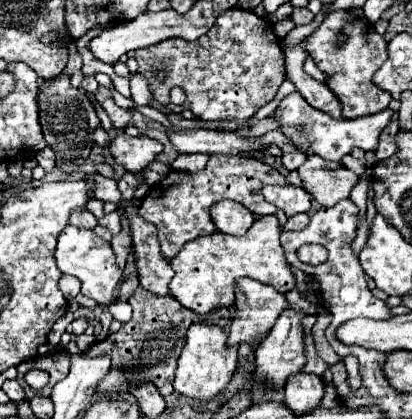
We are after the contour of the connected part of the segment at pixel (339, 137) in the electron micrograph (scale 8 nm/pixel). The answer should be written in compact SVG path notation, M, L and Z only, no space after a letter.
M294 91L290 95L286 95L278 109L274 111L274 119L280 123L280 133L286 135L286 139L302 153L308 155L308 151L312 155L318 155L326 161L340 161L344 155L348 155L354 147L360 147L362 151L372 151L378 145L378 135L382 133L382 129L388 125L390 117L394 111L384 109L380 113L374 115L366 115L366 117L356 117L356 119L334 119L322 111L316 111L312 105L306 103L306 99Z

